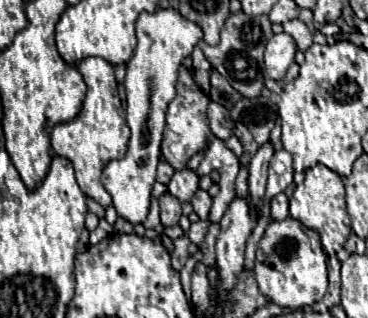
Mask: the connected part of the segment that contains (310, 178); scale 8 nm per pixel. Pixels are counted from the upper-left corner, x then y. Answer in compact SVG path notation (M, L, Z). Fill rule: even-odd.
M316 165L306 171L304 183L298 185L294 195L290 197L290 215L298 219L302 225L320 233L322 247L327 255L337 255L344 249L348 235L352 233L350 217L346 213L342 177L324 165Z

